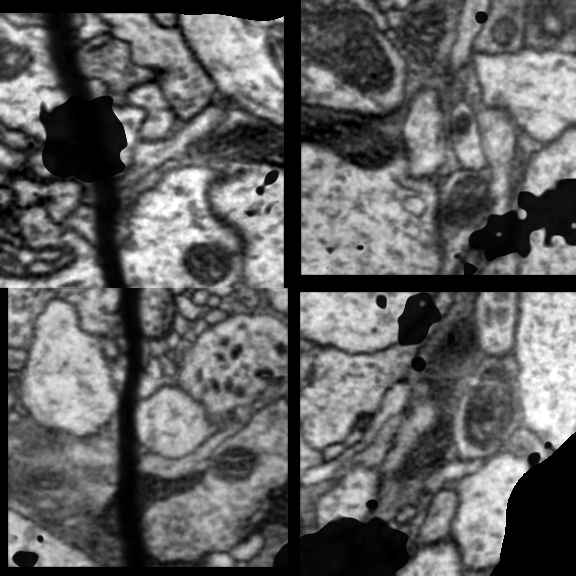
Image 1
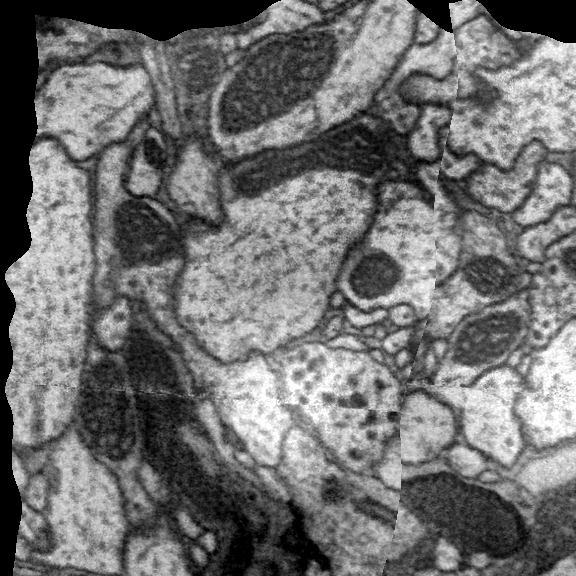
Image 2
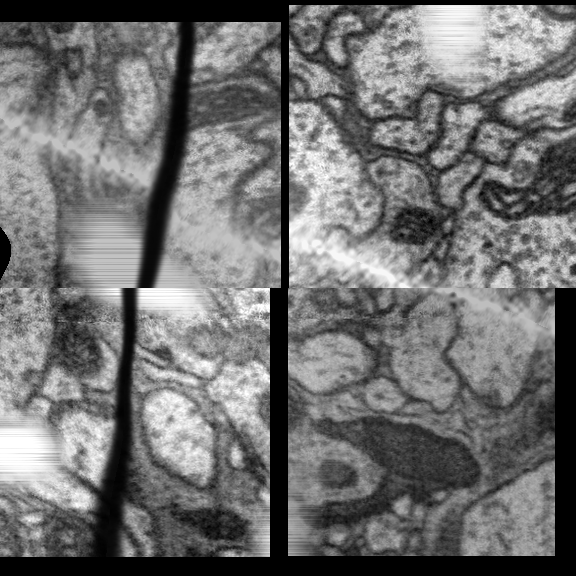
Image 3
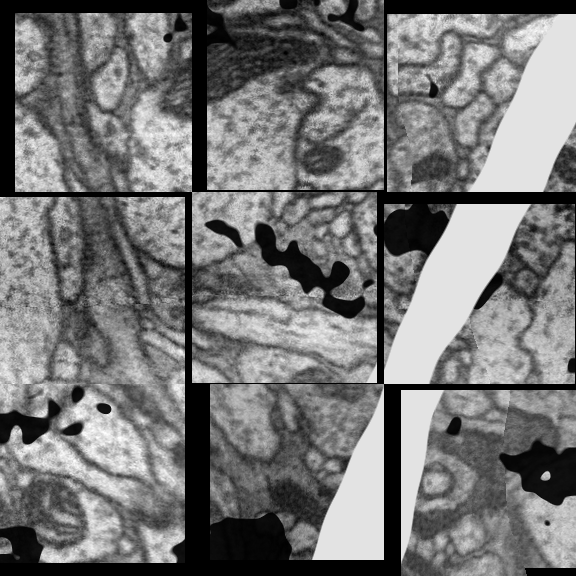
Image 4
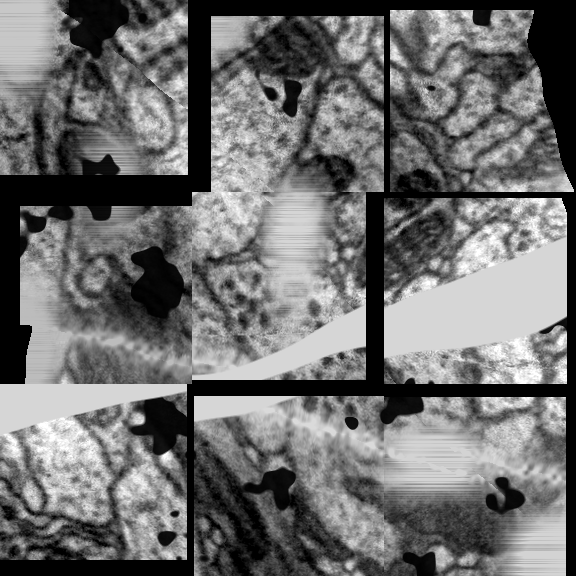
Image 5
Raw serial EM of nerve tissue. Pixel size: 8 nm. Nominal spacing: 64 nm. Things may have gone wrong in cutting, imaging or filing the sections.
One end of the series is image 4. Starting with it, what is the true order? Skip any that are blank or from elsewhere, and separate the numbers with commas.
4, 3, 1, 2, 5

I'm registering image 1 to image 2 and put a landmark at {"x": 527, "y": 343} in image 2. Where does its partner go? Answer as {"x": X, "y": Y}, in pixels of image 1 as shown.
{"x": 106, "y": 324}

